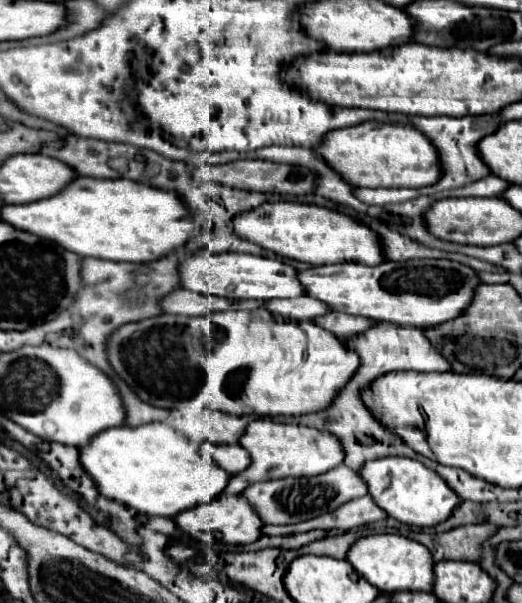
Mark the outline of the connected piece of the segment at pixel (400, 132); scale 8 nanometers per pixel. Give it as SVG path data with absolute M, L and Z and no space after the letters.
M363 122L357 126L331 130L315 146L315 152L351 186L423 188L439 180L439 160L435 148L419 130L411 126Z

